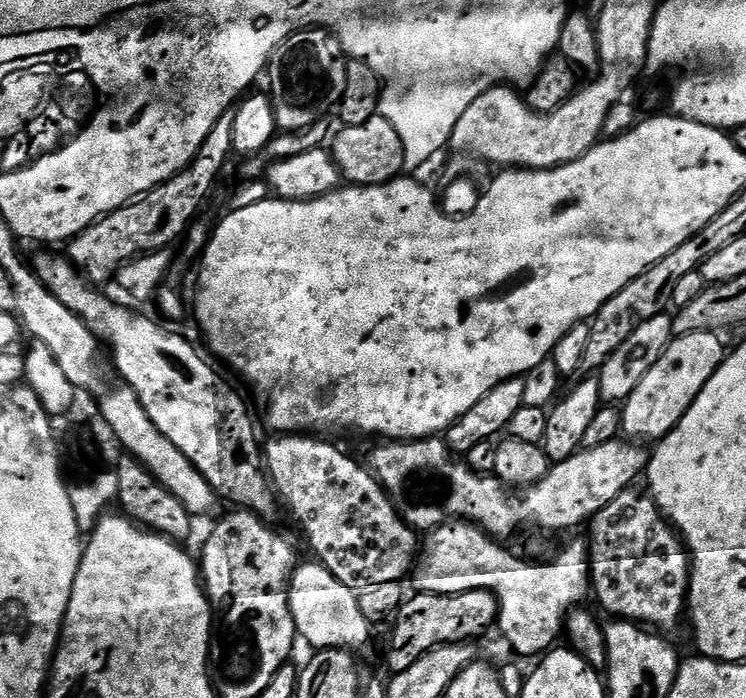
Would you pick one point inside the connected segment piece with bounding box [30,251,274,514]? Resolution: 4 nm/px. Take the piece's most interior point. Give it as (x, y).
(187, 400)

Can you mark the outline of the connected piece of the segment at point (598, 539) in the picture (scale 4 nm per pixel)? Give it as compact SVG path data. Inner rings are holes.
M633 486L627 488L622 494L618 494L618 498L614 498L614 502L610 502L606 506L602 506L602 510L598 510L598 514L593 516L590 521L590 529L592 528L592 540L590 539L591 551L591 591L594 593L594 600L609 612L608 616L618 620L628 620L641 626L647 626L652 630L659 630L661 633L668 634L671 628L676 628L680 624L680 616L685 615L688 607L688 584L692 581L692 562L690 553L675 527L670 523L667 516L660 511L659 505L652 499L647 491L641 490L639 487Z

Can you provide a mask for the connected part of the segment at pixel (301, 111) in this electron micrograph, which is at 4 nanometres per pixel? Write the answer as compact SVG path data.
M305 28L302 32L295 32L292 37L286 42L282 42L276 48L276 52L273 54L271 60L268 62L266 69L266 80L268 76L268 88L267 91L272 97L272 104L276 108L276 127L280 132L301 132L311 126L311 124L317 124L319 120L325 119L329 114L328 111L335 109L340 103L342 94L346 90L346 66L348 65L349 57L346 55L342 42L336 37L335 32L326 28Z

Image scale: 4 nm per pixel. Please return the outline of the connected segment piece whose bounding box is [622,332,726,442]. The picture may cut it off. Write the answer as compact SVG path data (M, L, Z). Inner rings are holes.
M699 332L689 336L676 336L668 349L658 358L654 366L634 386L634 394L623 401L624 426L622 429L625 437L636 442L659 442L663 440L674 426L678 426L680 419L694 406L694 398L702 394L702 386L714 378L718 366L722 366L726 355L726 347L720 341L721 337L715 332Z

